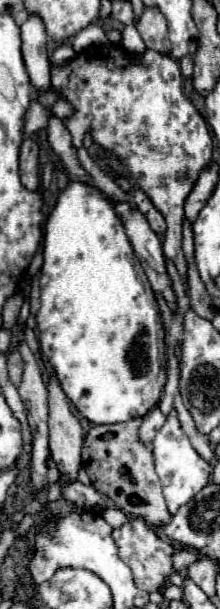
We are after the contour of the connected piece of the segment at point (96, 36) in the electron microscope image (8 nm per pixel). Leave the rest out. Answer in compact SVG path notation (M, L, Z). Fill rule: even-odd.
M92 22L90 26L86 26L84 30L80 30L76 36L72 36L72 40L70 40L70 44L72 44L72 48L76 50L76 52L82 52L82 50L86 50L86 48L90 48L90 46L98 46L98 44L108 44L110 40L106 38L106 34L104 34L104 28L100 26L100 24L96 24L96 22Z

